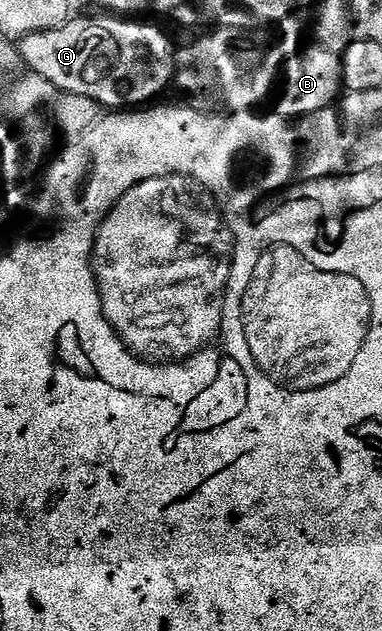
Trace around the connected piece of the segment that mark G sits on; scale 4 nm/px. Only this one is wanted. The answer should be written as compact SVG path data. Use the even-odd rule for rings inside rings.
M102 16L106 18L78 18L71 17L69 22L65 22L60 28L52 28L48 32L32 32L32 36L24 36L17 39L16 54L27 67L29 73L40 76L44 80L48 80L48 84L52 84L55 91L63 94L75 94L76 96L84 96L88 100L98 103L99 107L109 108L114 112L122 112L127 108L142 108L147 104L153 103L162 93L165 92L176 78L176 46L170 43L170 38L158 26L149 26L146 22L138 22L142 20L127 20L122 16Z

